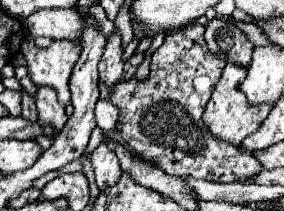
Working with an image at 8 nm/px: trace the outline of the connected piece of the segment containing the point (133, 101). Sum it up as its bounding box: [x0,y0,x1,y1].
[109,22,261,182]

